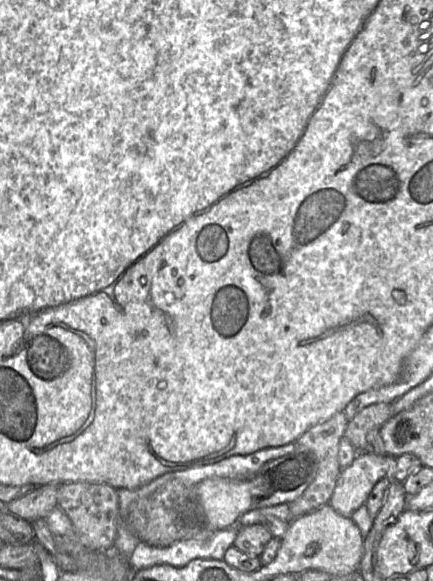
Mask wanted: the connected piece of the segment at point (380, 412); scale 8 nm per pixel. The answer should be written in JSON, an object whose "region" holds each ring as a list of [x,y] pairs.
{"region":[[[391,403],[369,405],[347,422],[344,437],[358,452],[364,452],[369,432],[379,428],[391,417]]]}

